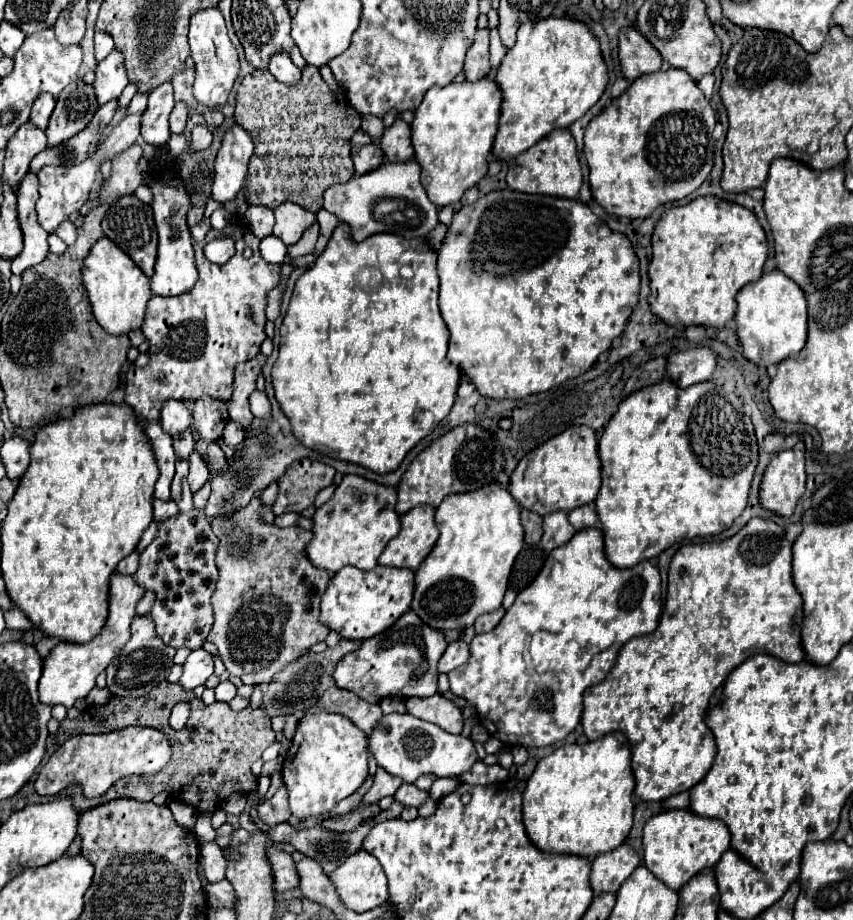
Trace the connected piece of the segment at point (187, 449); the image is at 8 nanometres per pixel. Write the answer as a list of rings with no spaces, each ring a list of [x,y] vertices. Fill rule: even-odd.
[[[190,430],[174,436],[174,450],[178,458],[188,458],[194,452],[194,438],[190,434]]]

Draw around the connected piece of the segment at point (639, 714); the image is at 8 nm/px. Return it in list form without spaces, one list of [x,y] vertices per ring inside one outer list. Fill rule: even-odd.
[[[752,518],[748,520],[748,524],[734,534],[732,538],[726,538],[722,542],[704,542],[704,544],[684,544],[672,558],[670,570],[668,570],[668,594],[666,594],[666,608],[660,616],[658,628],[652,634],[646,634],[642,638],[634,638],[630,642],[626,642],[620,648],[618,660],[614,664],[614,668],[608,672],[606,680],[602,680],[602,684],[594,684],[584,692],[584,712],[582,712],[582,730],[584,736],[588,740],[598,740],[606,734],[612,732],[622,732],[628,740],[628,748],[632,752],[630,760],[632,760],[632,772],[636,778],[636,788],[634,794],[644,800],[644,802],[660,802],[666,800],[674,794],[686,792],[692,786],[696,786],[708,772],[708,768],[714,762],[714,754],[716,754],[716,744],[714,744],[714,736],[710,732],[710,728],[704,722],[704,714],[708,708],[708,700],[714,694],[714,690],[728,678],[728,674],[740,666],[746,658],[754,656],[754,654],[770,654],[780,658],[782,662],[802,662],[804,660],[804,650],[800,644],[800,622],[802,622],[802,598],[792,582],[792,544],[786,540],[784,530],[770,522],[770,520],[762,520],[762,518]],[[674,704],[680,704],[680,710],[674,714]]]

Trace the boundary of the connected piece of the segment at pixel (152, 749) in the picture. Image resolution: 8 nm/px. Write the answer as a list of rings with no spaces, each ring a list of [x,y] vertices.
[[[128,726],[100,736],[74,736],[66,740],[40,768],[34,788],[42,796],[56,796],[64,788],[76,784],[86,798],[104,794],[116,780],[130,774],[152,774],[162,770],[170,760],[170,742],[154,728]]]

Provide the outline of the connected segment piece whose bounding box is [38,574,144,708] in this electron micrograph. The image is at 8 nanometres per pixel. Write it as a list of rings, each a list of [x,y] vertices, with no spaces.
[[[112,574],[110,578],[110,600],[108,600],[108,620],[102,628],[102,632],[86,642],[86,644],[74,644],[74,642],[58,642],[52,652],[42,662],[42,676],[38,680],[38,696],[44,704],[64,704],[66,708],[72,708],[76,700],[86,698],[88,692],[94,686],[94,680],[100,672],[106,670],[110,660],[124,648],[124,644],[130,638],[130,622],[136,616],[136,604],[142,598],[144,588],[134,582],[132,576],[120,576]]]

